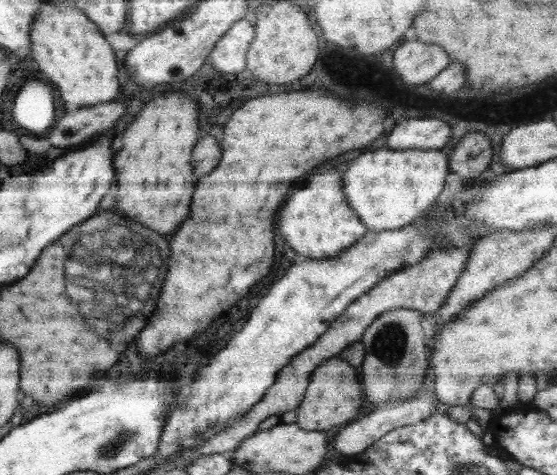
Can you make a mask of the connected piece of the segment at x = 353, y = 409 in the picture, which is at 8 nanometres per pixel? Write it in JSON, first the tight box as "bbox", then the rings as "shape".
{"bbox":[295,356,364,431],"shape":[[[339,356],[332,357],[310,373],[310,381],[303,394],[303,400],[295,410],[295,423],[306,431],[324,431],[339,424],[351,423],[364,399],[359,368],[350,365]]]}

